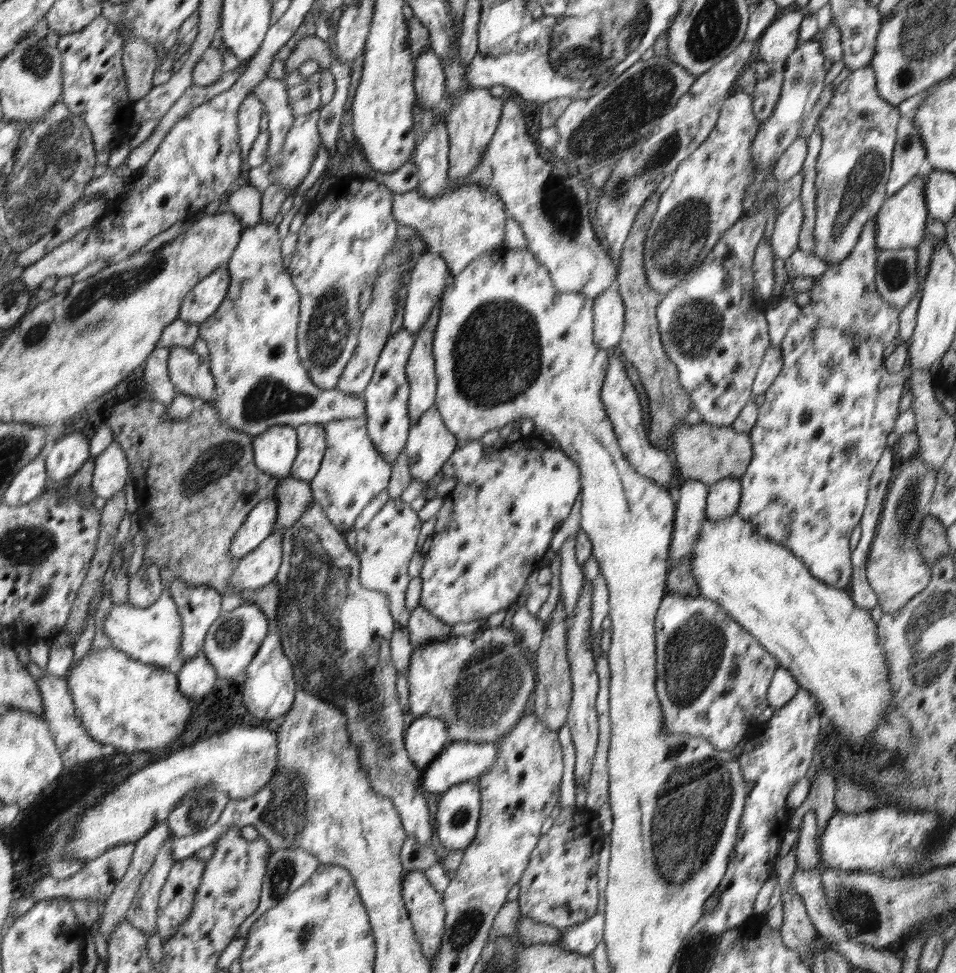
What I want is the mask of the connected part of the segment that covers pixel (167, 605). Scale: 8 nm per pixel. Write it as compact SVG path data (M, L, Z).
M170 589L162 590L157 599L154 605L148 607L136 607L130 602L122 605L113 604L112 610L99 630L108 635L112 648L122 650L124 654L129 654L140 662L168 669L177 666L179 669L182 665L179 660L183 638L182 616L175 600L171 597Z

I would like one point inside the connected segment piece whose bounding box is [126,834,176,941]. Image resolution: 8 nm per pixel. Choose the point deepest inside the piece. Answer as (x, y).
(142, 913)

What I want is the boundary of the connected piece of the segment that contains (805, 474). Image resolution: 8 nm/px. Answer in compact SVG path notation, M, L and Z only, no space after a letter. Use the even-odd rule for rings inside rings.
M869 220L862 229L862 234L855 244L854 250L840 262L828 266L828 268L814 281L810 290L810 302L805 307L800 307L800 314L786 331L783 342L780 344L783 352L783 367L775 381L765 390L766 399L759 407L756 424L749 432L752 441L753 457L749 467L741 478L741 499L737 508L740 518L751 522L758 531L760 537L766 537L774 543L782 543L788 550L804 562L810 575L826 585L842 589L851 582L852 560L850 552L850 535L852 530L861 521L870 486L870 479L882 453L886 450L886 437L893 431L894 423L900 414L898 403L904 386L911 377L911 367L907 364L900 372L891 373L885 369L884 350L892 342L897 342L899 332L899 310L883 302L883 298L877 291L875 281L875 264L877 263L879 249L876 246L876 221Z

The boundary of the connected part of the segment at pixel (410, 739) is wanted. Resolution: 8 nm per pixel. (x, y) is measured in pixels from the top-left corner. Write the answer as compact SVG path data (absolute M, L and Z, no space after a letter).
M419 716L412 724L408 723L408 730L404 733L408 756L421 772L446 748L447 741L446 723L431 716Z

